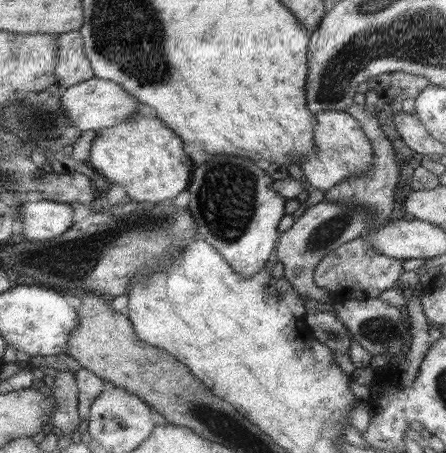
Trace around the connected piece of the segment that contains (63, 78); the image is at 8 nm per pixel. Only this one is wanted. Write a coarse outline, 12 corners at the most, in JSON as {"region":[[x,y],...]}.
{"region":[[78,30],[58,35],[55,84],[94,77]]}

